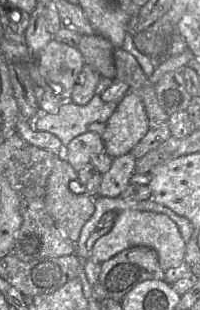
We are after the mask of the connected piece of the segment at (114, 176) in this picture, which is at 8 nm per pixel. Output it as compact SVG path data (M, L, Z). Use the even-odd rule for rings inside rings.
M131 153L113 158L109 171L102 174L99 195L110 198L121 196L135 174L136 161Z

